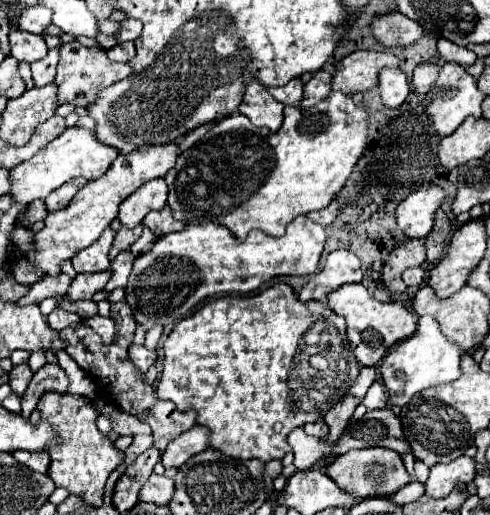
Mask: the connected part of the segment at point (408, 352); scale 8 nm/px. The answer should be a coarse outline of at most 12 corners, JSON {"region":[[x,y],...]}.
{"region":[[432,316],[382,358],[390,404],[460,378],[460,348]]}

